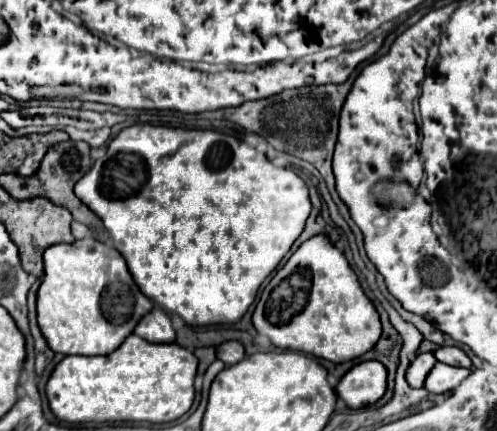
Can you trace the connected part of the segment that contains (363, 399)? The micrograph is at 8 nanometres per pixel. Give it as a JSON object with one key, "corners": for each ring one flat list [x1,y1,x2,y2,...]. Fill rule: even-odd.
{"corners":[[378,361,354,365,336,385,336,395,350,407,360,409,376,403,386,391,386,367]]}

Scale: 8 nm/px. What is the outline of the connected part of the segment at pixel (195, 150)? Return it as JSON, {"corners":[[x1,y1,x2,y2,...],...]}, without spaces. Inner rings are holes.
{"corners":[[132,125,122,129,108,145,106,157,98,159,92,169,78,179,74,193,78,199,84,201,104,223,108,229,114,247,122,253,122,257,128,263,128,269,136,281,136,285,142,289,142,293,152,299,158,307,162,307,168,313,178,313,188,325,222,325,222,323,238,323,242,315,248,311,248,307,254,303,258,287,262,281,276,269,276,265,282,261,282,257,290,251,292,243,298,239,298,235,304,231,304,223,310,215,310,199,308,189,304,181,288,167,276,167,272,165,266,155,258,153,256,149,248,147,246,143,228,137,228,135,216,135,212,131,190,131,190,129,166,129,166,127,152,127,152,125],[146,187,150,191,150,199,138,197,140,189]]}

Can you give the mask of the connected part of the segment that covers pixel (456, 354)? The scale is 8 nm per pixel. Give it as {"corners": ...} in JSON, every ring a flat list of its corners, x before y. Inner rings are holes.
{"corners":[[438,347,434,351,434,357,440,361,440,363,446,363,446,365,454,365,454,367,472,367,472,361,468,359,468,355,460,349,460,347]]}

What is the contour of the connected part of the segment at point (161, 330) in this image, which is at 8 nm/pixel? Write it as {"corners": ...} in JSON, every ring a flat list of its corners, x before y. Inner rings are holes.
{"corners":[[154,307,150,313,146,313,146,317,142,317,142,321,136,325,134,333,150,343,172,343,176,339,170,317,158,307]]}

